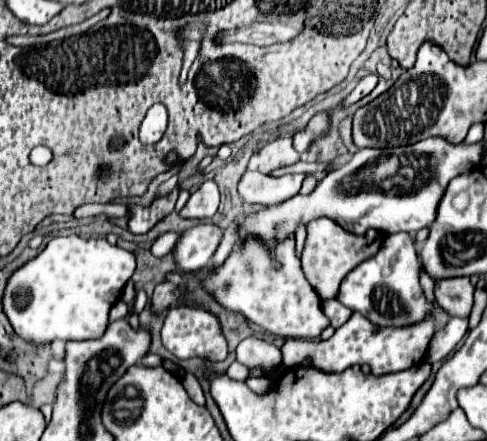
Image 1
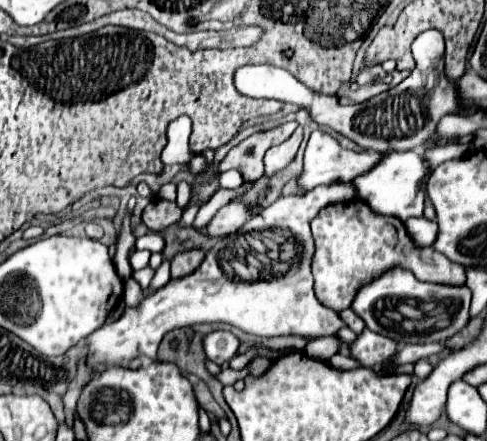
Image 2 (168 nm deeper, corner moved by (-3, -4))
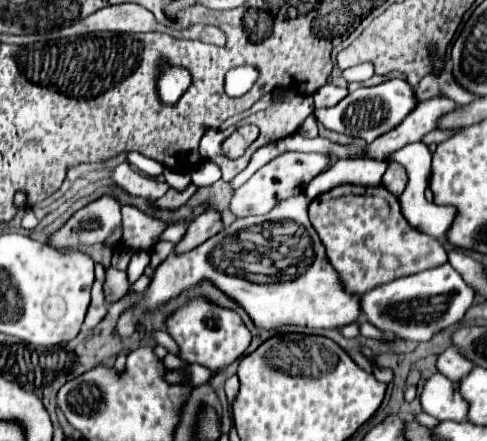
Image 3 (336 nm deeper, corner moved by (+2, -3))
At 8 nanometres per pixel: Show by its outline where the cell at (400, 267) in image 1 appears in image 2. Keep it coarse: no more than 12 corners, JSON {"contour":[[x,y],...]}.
{"contour":[[387,271],[351,309],[397,343],[447,341],[471,289]]}

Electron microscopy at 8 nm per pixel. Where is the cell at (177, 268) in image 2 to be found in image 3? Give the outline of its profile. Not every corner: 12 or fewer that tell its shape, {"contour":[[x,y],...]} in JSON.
{"contour":[[210,210],[194,218],[174,246],[176,254],[194,250],[222,230]]}

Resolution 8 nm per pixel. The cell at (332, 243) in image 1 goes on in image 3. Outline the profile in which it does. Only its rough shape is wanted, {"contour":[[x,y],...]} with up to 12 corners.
{"contour":[[336,186],[310,222],[348,294],[448,262],[382,186]]}

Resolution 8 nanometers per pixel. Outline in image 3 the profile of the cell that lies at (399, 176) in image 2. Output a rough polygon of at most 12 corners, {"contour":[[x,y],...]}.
{"contour":[[388,162],[382,186],[394,196],[406,188],[404,166]]}

